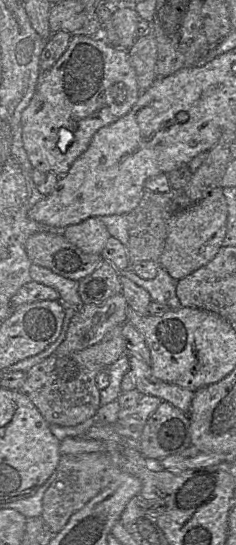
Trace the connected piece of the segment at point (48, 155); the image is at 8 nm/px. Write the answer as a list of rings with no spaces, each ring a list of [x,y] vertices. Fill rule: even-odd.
[[[78,33],[73,34],[66,51],[58,61],[50,69],[44,71],[41,70],[34,96],[27,108],[22,112],[21,126],[23,146],[33,169],[44,173],[52,172],[57,176],[65,175],[69,171],[73,162],[86,151],[94,134],[100,128],[115,122],[127,114],[137,102],[140,93],[141,90],[137,84],[135,70],[130,63],[127,50],[111,45],[100,36],[87,36]]]

